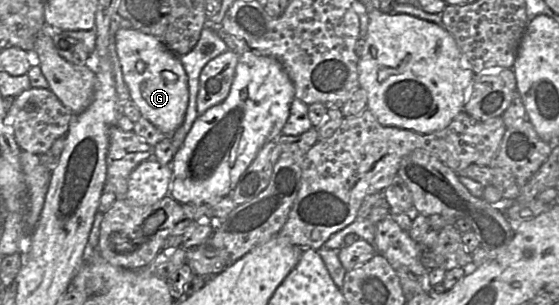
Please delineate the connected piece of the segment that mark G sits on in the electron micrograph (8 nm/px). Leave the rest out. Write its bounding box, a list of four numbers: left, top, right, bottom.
[115,29,189,136]

